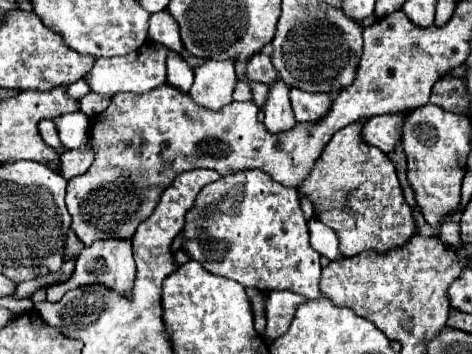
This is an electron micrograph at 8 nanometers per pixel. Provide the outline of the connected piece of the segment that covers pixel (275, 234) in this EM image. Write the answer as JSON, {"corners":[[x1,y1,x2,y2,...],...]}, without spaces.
{"corners":[[238,171,206,185,200,191,194,207,188,211,182,233,186,239,184,249,190,253,190,257,200,261,204,269,214,275,240,281,240,285,260,291,288,289,308,299,318,299,322,295,318,289,320,255,308,243,308,227,300,209,298,193,290,187,278,185,264,171]]}

